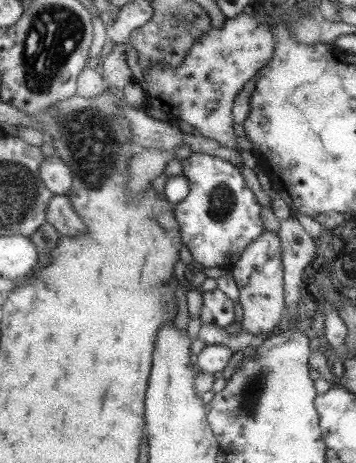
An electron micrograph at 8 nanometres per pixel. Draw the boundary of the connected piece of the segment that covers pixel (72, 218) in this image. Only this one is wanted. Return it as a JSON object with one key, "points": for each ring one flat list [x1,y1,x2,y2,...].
{"points":[[52,195,48,199,45,222,53,226,58,234,72,238,81,235,84,230,83,221,76,216,65,195]]}

